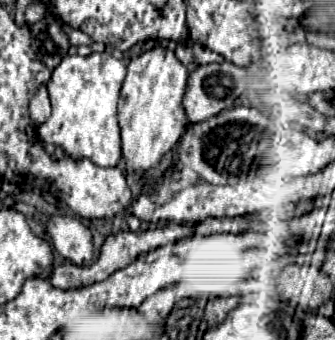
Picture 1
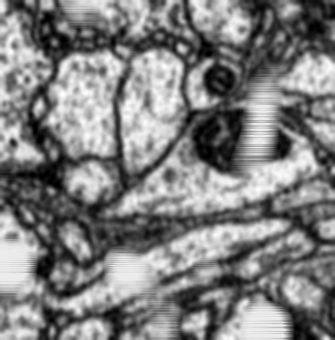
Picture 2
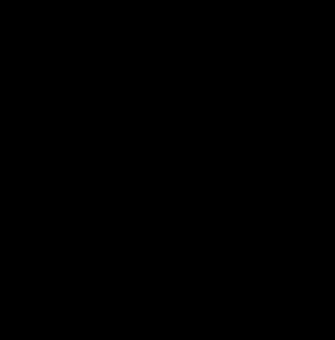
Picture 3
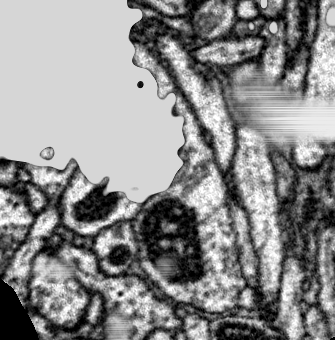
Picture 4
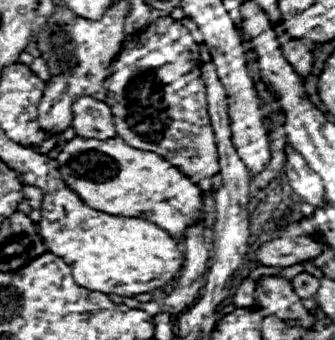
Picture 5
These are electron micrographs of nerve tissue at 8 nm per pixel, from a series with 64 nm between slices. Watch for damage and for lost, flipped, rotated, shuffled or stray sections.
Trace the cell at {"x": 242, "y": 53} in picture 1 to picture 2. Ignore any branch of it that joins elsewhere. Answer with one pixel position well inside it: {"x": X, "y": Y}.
{"x": 220, "y": 14}

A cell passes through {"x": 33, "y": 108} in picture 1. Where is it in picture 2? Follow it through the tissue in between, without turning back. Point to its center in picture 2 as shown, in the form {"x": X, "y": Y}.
{"x": 39, "y": 108}

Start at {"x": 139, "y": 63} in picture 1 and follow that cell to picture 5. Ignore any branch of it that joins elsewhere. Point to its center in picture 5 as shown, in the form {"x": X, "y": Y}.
{"x": 112, "y": 176}

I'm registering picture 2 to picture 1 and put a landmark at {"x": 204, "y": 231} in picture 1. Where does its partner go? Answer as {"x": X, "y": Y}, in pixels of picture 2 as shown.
{"x": 204, "y": 223}

